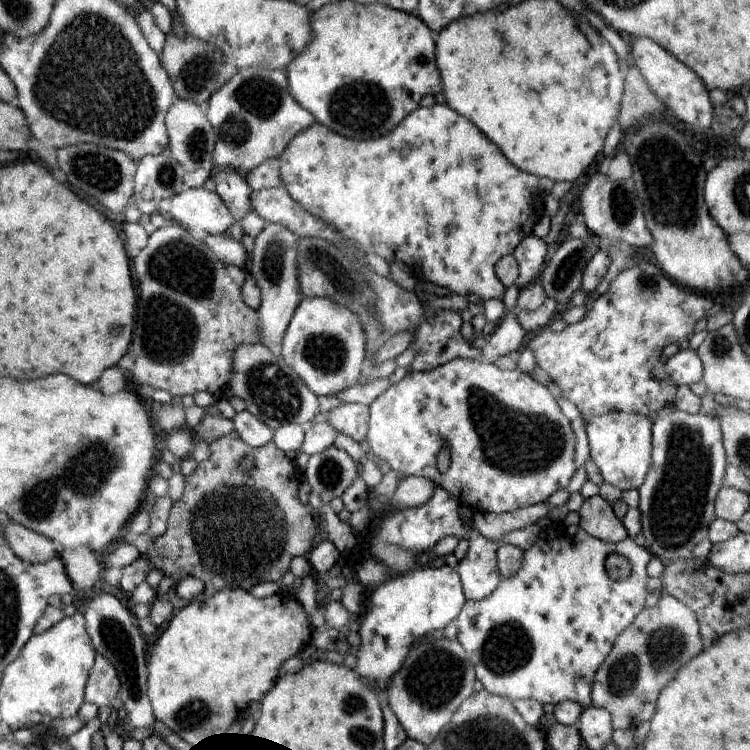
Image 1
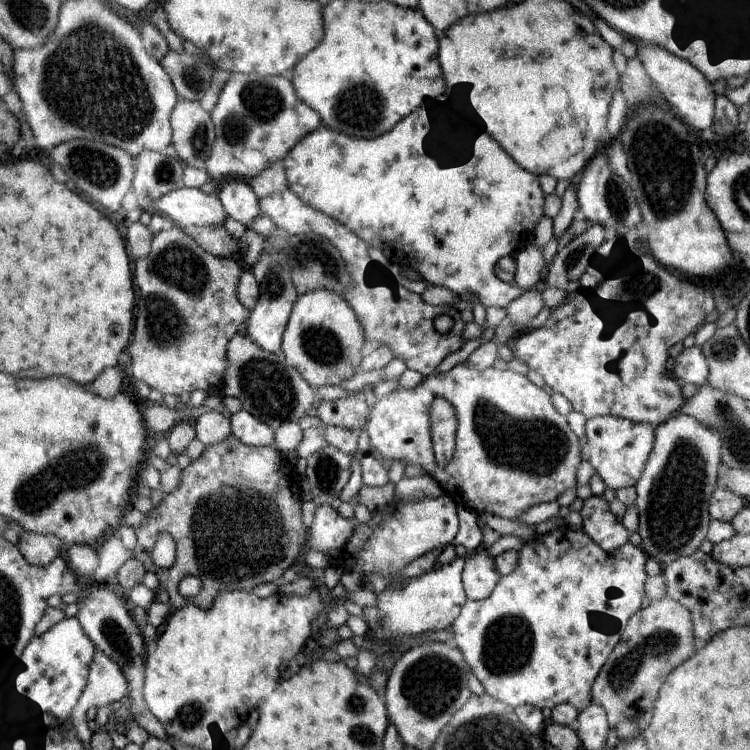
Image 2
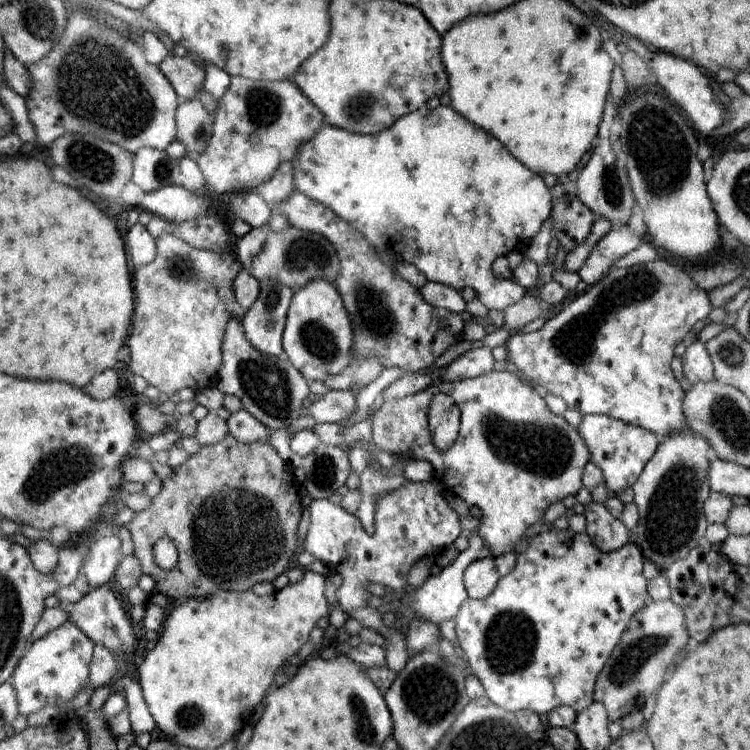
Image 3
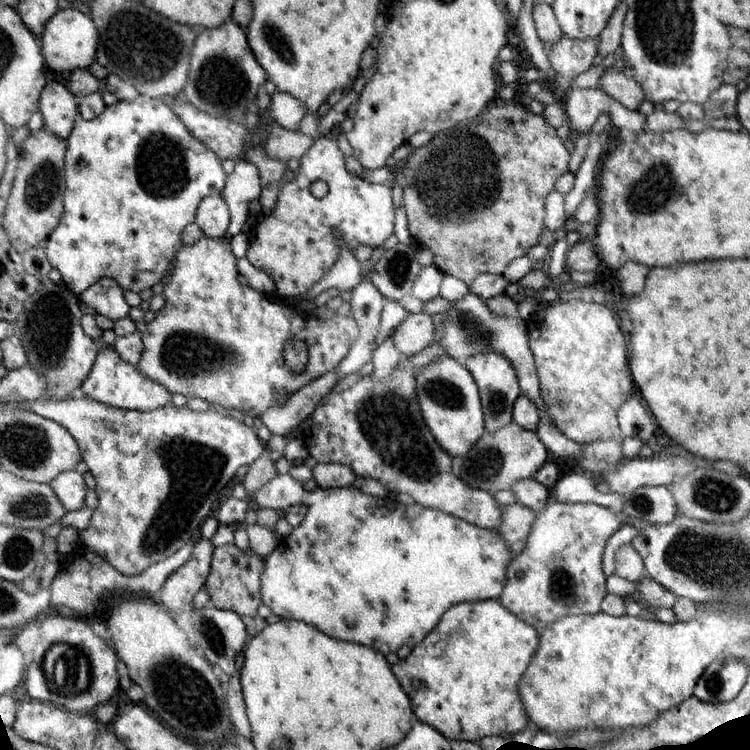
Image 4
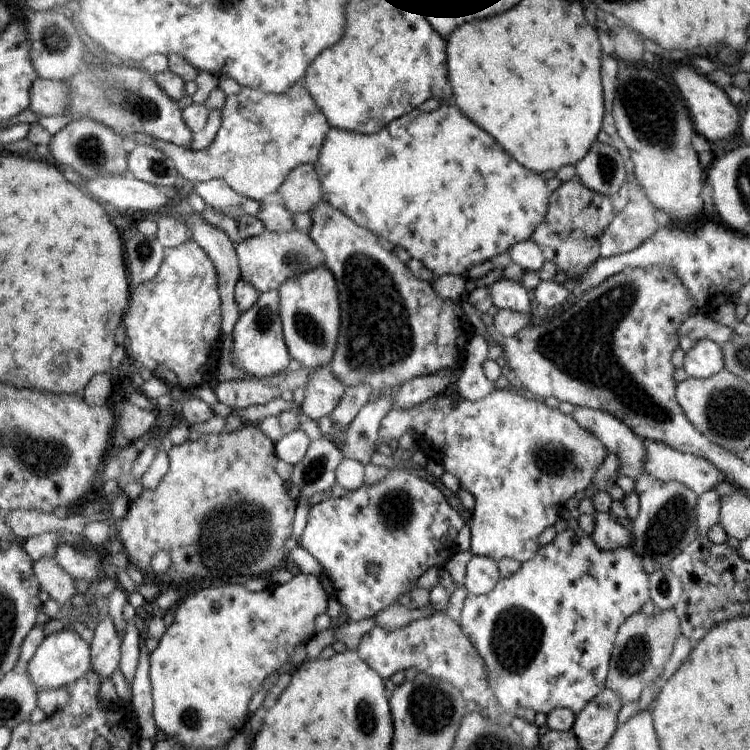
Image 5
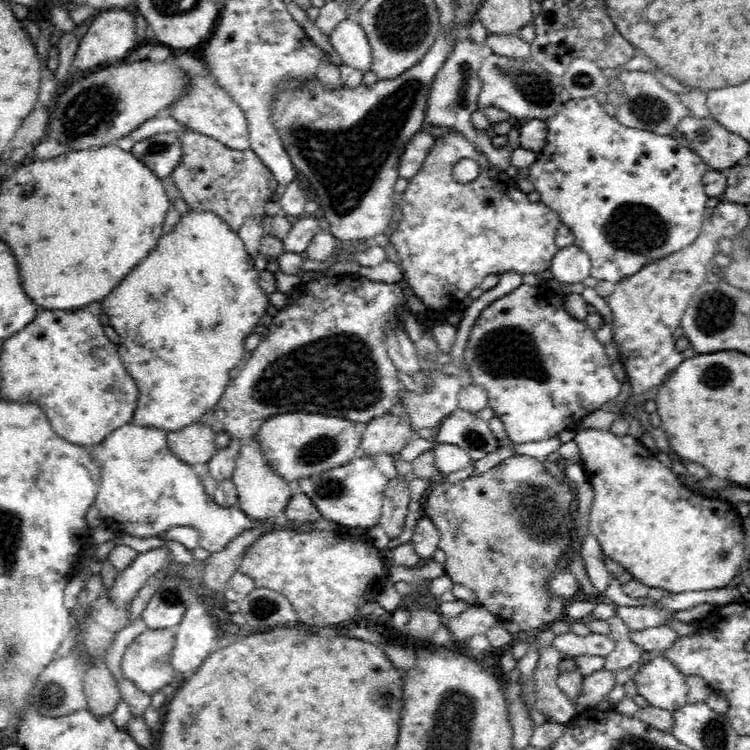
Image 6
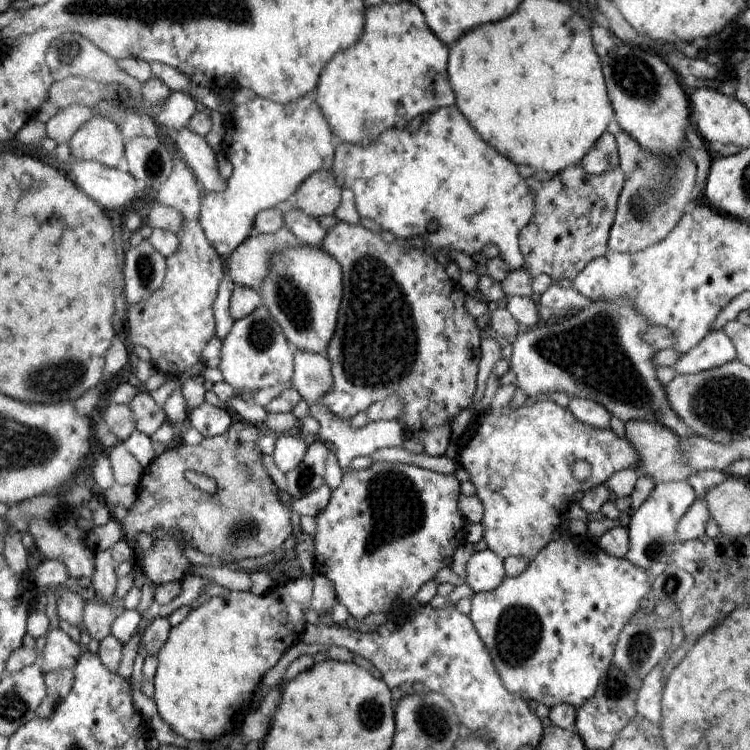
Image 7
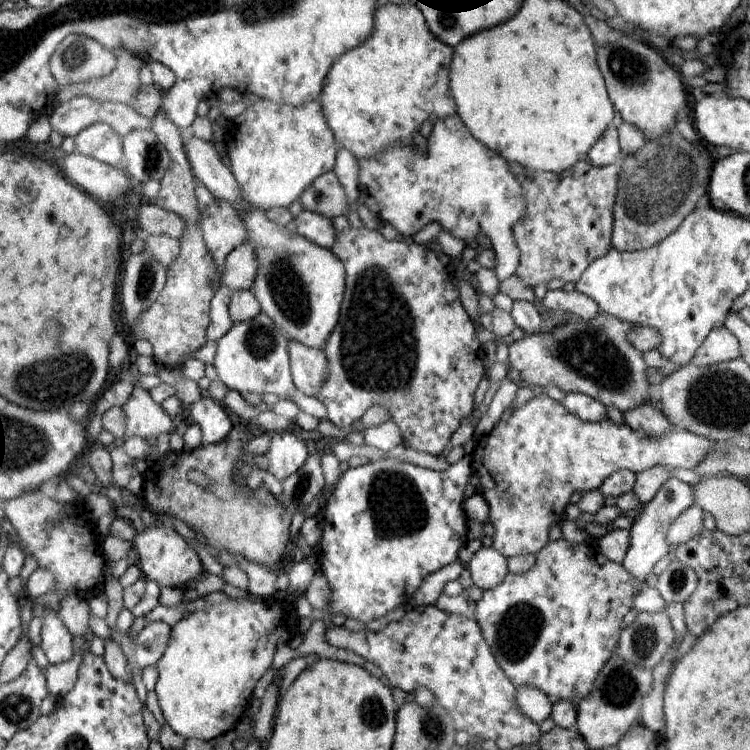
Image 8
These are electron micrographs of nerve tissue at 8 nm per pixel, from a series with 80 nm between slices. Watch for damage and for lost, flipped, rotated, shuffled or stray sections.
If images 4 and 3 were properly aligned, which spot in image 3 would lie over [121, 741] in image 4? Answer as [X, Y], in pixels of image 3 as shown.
[730, 106]

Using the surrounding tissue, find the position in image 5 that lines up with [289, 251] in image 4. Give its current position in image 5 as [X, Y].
[418, 520]

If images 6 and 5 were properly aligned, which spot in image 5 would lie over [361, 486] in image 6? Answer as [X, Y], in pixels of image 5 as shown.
[264, 359]

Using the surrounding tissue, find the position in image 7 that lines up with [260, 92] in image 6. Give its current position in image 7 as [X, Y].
[660, 265]

